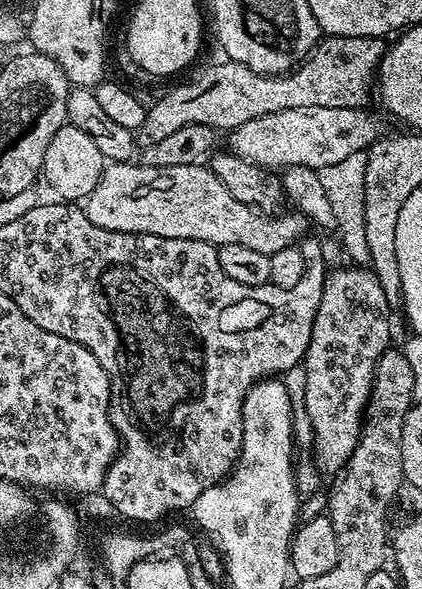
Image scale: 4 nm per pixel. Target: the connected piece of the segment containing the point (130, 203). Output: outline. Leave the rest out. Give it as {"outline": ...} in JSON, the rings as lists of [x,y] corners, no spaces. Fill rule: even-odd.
{"outline":[[[109,164],[98,179],[98,187],[90,191],[82,208],[90,223],[106,231],[202,240],[217,247],[251,247],[253,251],[269,255],[296,245],[310,229],[309,219],[299,211],[269,215],[259,209],[251,209],[246,203],[238,203],[238,199],[226,191],[222,179],[218,179],[207,164],[190,167]]]}

